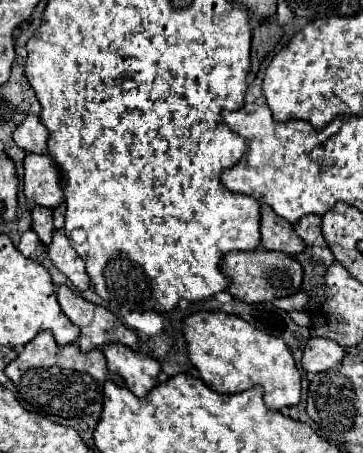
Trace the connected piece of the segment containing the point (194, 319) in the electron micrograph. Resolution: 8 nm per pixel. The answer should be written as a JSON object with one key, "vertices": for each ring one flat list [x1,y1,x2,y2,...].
{"vertices":[[198,311,184,321,188,357,200,371,202,381,220,393,240,393,250,387,264,389,264,403,272,411,282,411,300,403,302,375,296,369,292,351,284,339,256,329,252,323,224,311]]}

